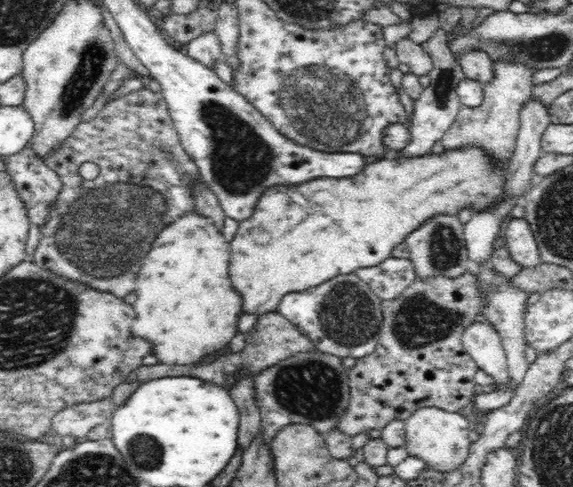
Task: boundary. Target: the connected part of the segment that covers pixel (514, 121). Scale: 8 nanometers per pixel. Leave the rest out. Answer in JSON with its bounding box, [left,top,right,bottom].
[442,58,535,169]

